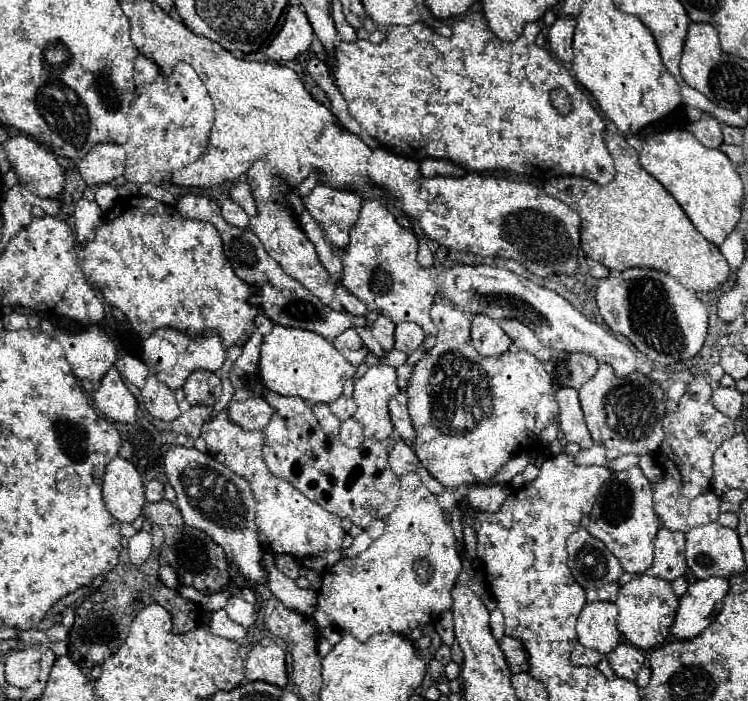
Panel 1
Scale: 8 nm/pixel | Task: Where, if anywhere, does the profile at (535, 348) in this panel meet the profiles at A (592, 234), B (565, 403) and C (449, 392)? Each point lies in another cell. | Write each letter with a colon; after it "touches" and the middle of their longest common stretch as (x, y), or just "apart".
A: apart
B: apart
C: touches (529, 353)

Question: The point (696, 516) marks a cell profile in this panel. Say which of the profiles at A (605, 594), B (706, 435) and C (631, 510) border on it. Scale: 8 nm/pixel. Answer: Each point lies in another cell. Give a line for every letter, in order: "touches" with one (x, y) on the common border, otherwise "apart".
A: apart
B: touches (689, 506)
C: apart

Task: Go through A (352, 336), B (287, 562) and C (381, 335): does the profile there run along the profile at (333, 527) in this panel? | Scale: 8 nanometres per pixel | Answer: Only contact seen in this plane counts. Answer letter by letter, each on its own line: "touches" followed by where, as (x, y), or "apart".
A: apart
B: touches (290, 555)
C: apart

